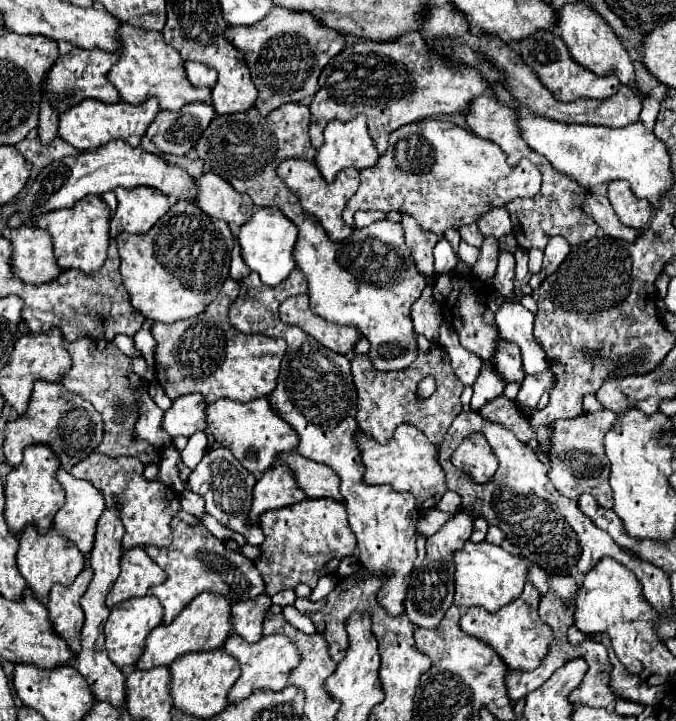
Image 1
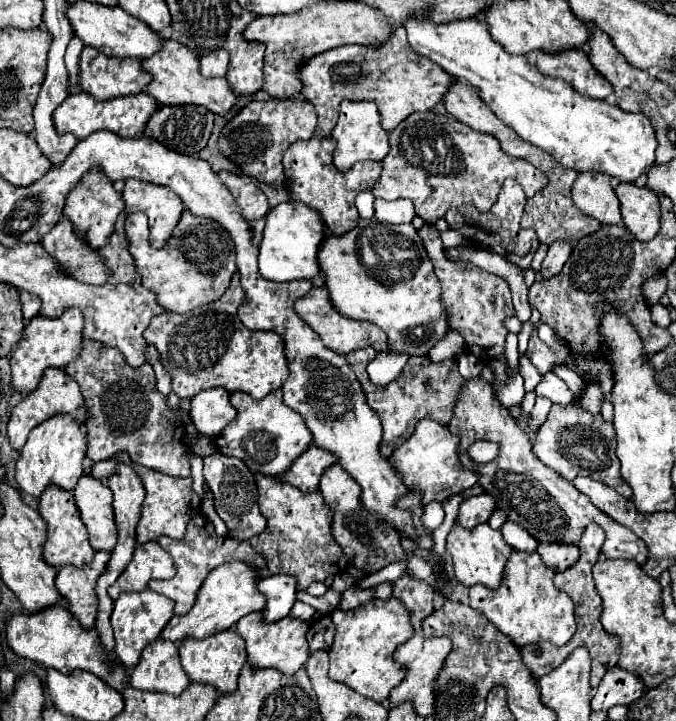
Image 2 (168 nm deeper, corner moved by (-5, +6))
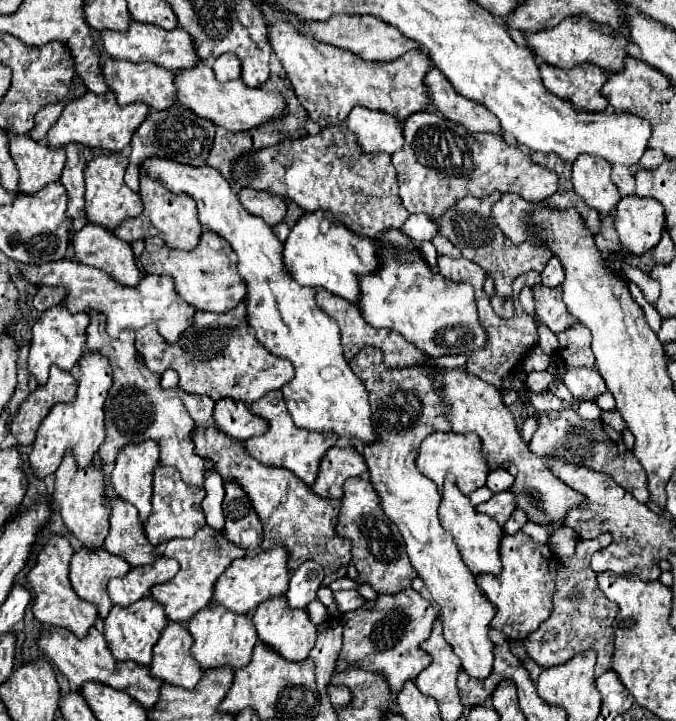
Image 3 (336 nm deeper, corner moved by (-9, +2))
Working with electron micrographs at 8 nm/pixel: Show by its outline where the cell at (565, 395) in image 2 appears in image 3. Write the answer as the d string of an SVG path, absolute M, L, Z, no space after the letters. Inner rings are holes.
M573 399L573 403L569 405L579 417L583 419L599 419L599 407L593 403L593 401L579 401L579 399Z

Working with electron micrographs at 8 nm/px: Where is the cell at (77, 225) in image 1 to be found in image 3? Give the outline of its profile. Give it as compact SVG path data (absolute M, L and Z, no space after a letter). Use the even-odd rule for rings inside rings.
M103 153L103 155L95 155L87 167L85 167L85 215L89 219L89 223L93 225L101 225L107 231L115 231L117 225L121 225L125 219L135 217L141 213L141 197L137 193L133 193L125 181L123 181L123 173L127 169L127 157L119 155L119 153Z

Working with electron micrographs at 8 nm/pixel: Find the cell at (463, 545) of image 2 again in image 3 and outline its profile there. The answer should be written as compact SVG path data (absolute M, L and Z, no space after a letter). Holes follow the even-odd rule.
M445 479L443 499L441 499L441 507L439 507L439 519L441 519L443 529L457 543L459 555L461 555L463 563L471 569L473 575L499 575L501 573L499 547L501 547L501 539L503 539L503 529L487 515L477 513L475 507L469 503L469 499L461 491L457 491L457 485L453 483L453 479Z

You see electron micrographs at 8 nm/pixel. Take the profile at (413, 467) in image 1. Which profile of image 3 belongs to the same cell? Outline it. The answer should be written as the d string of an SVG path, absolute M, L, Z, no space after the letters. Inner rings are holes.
M435 431L435 433L431 433L429 437L423 439L423 443L419 447L419 455L417 455L417 469L425 477L435 481L439 493L443 491L443 481L445 481L447 475L455 477L457 487L465 495L469 495L471 491L475 491L479 487L483 487L485 481L487 481L487 475L489 475L489 467L481 459L481 443L479 443L477 435L473 435L473 433L459 435L459 433L453 433L453 431L449 431L449 433Z

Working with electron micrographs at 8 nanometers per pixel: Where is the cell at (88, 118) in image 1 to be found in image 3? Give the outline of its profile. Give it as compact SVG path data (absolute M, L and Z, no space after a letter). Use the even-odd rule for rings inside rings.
M87 91L81 99L71 101L61 117L57 119L57 123L49 129L47 133L47 145L51 147L61 147L65 143L83 143L85 147L91 149L99 149L99 151L121 151L125 145L131 143L137 127L145 121L149 113L149 105L147 103L129 103L125 107L117 105L117 101L113 99L113 93L107 91L105 95L95 95L91 91Z

